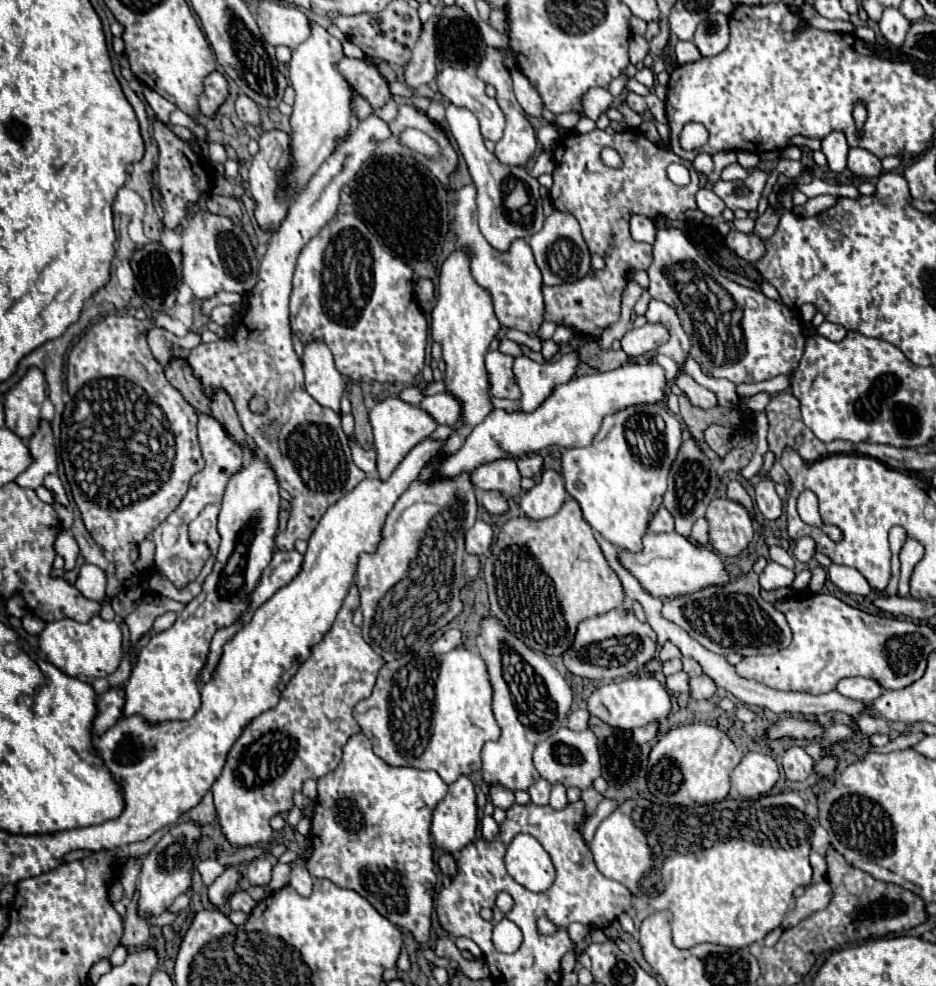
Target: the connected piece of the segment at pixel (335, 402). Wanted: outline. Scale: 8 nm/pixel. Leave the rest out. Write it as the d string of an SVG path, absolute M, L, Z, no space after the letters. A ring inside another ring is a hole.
M312 341L304 347L304 375L306 375L306 391L322 405L330 407L334 413L340 413L340 397L342 397L342 375L334 367L334 357L330 349Z

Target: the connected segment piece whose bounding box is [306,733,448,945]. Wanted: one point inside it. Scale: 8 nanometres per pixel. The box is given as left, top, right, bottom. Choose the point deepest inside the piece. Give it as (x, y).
(370, 832)

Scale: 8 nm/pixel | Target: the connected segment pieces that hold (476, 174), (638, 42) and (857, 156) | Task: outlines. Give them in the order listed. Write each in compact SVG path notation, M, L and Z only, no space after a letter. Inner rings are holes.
M450 103L446 107L446 121L450 125L450 131L458 143L460 153L466 159L472 179L474 179L476 201L478 201L478 225L480 225L484 239L496 251L508 251L510 243L514 239L528 241L544 225L538 179L532 177L526 167L510 167L504 163L498 163L496 155L484 147L478 119L470 111L460 109Z
M632 35L630 39L630 61L642 61L648 55L648 41L642 35Z
M856 147L848 151L848 169L860 177L878 177L882 171L882 165L876 155Z

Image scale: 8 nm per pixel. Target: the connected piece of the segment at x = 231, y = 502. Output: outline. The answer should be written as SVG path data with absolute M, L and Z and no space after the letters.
M250 449L248 461L230 477L224 491L218 515L218 533L222 543L214 569L206 577L202 593L184 607L174 625L162 633L156 633L138 653L138 663L124 685L124 717L140 715L146 723L158 725L166 721L190 719L198 711L198 673L206 661L210 641L220 627L234 623L246 611L250 593L262 571L268 567L278 531L278 505L280 487L274 469L258 449Z

